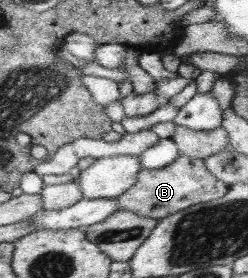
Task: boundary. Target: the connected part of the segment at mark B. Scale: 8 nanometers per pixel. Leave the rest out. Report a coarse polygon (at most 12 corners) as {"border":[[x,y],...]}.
{"border":[[203,159],[142,169],[120,210],[160,220],[226,195]]}

